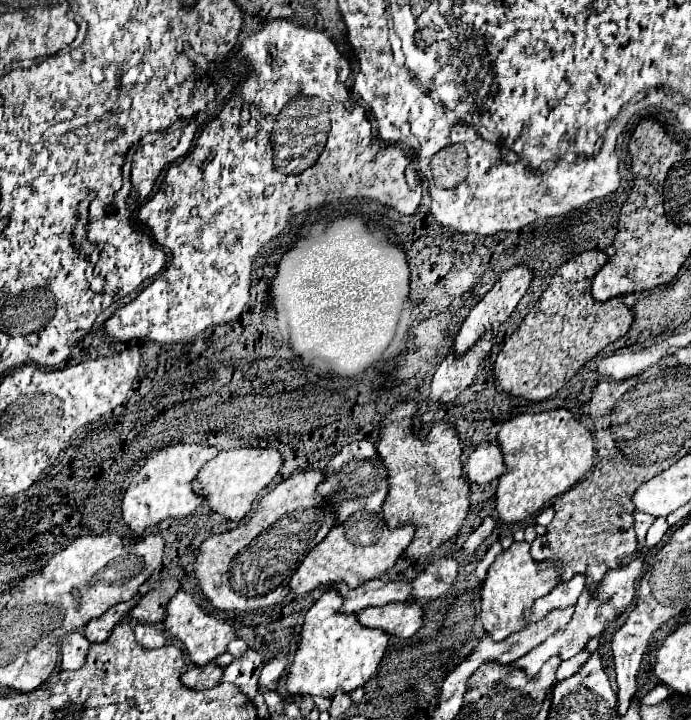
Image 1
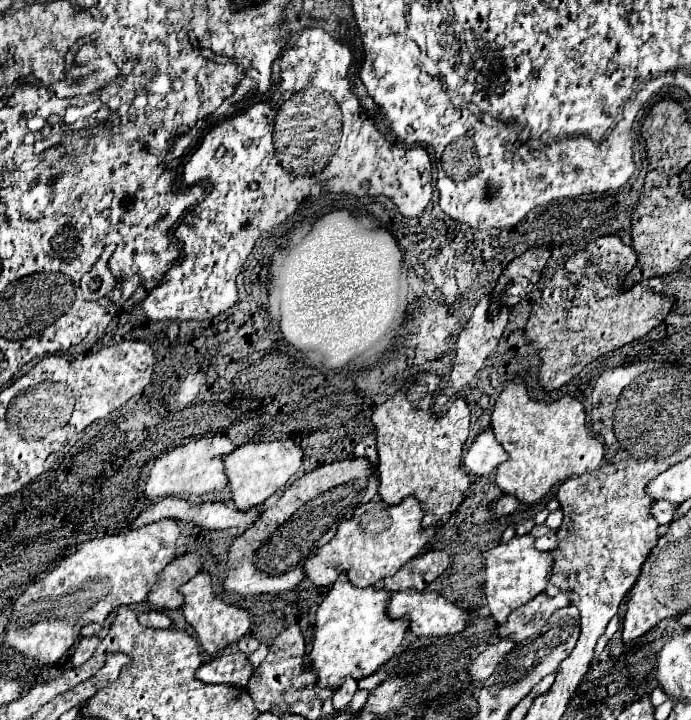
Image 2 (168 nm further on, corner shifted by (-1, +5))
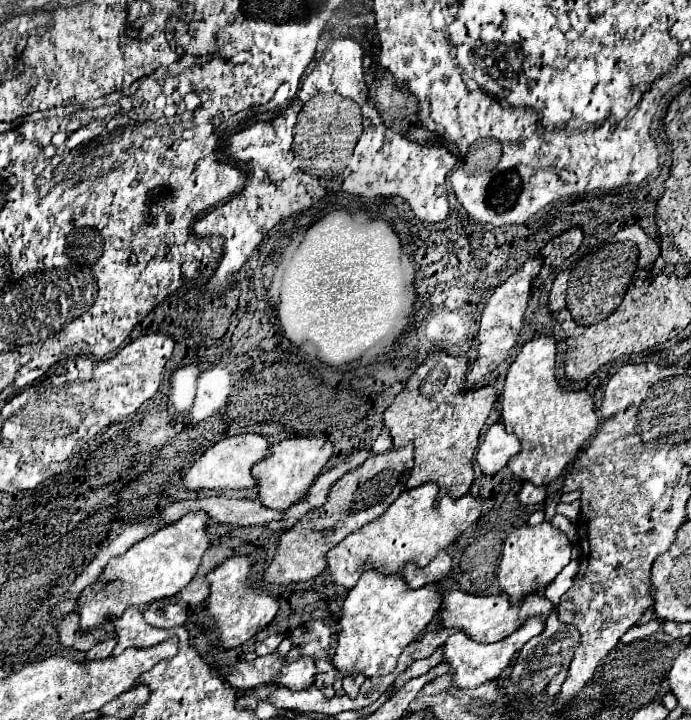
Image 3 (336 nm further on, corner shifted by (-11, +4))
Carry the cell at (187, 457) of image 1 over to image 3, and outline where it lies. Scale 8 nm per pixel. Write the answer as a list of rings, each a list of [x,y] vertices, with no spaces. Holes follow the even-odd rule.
[[[234,435],[218,441],[206,449],[190,467],[182,471],[182,487],[186,489],[244,489],[254,487],[256,481],[250,475],[250,469],[268,453],[268,441],[260,435]]]

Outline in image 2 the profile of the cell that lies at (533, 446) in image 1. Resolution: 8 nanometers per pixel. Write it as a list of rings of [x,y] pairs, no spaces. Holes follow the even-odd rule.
[[[522,376],[504,382],[490,426],[510,454],[510,458],[496,468],[496,484],[504,494],[512,494],[524,504],[538,502],[552,486],[572,476],[596,470],[604,458],[604,446],[586,430],[586,412],[580,400],[564,396],[552,404],[540,404],[528,396]]]

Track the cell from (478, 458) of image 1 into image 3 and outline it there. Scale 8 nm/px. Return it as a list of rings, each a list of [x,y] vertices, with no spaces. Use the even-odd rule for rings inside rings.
[[[494,423],[486,435],[482,445],[476,451],[476,461],[486,475],[496,475],[506,467],[508,459],[520,451],[520,441],[504,431],[502,423]]]

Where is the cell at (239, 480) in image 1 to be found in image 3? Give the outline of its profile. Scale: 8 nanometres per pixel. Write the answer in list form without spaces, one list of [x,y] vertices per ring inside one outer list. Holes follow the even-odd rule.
[[[292,437],[272,445],[272,453],[264,457],[264,461],[252,467],[252,477],[256,479],[258,499],[264,507],[274,511],[286,511],[292,503],[302,499],[314,481],[316,475],[324,469],[328,457],[332,455],[332,443],[326,439],[308,439],[308,437]]]

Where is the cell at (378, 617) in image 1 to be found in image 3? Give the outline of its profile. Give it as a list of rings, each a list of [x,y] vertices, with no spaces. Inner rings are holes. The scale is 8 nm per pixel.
[[[444,591],[442,593],[442,607],[438,611],[438,617],[440,617],[440,627],[442,629],[456,627],[456,629],[464,631],[472,641],[494,643],[494,641],[500,641],[502,637],[510,635],[512,631],[516,631],[526,617],[540,615],[540,617],[548,619],[552,607],[554,605],[540,593],[528,595],[520,607],[514,607],[514,605],[510,605],[508,595],[476,597],[476,595],[468,595],[468,593],[462,593],[462,591]]]

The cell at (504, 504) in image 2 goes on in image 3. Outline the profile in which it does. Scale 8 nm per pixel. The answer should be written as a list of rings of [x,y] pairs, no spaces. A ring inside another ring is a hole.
[[[524,483],[520,493],[518,493],[518,501],[522,505],[536,505],[536,503],[542,503],[546,497],[546,487],[536,487],[536,485],[530,485],[530,483]]]

